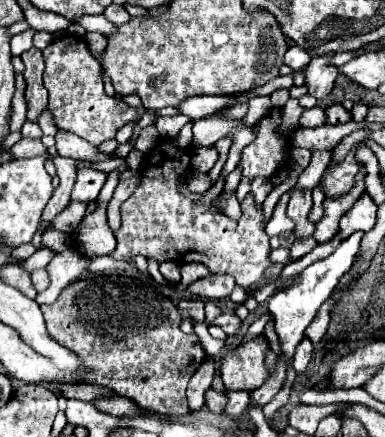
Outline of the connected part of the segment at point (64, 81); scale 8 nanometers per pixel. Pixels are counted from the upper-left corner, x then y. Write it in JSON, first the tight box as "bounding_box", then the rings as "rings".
{"bounding_box":[42,36,144,146],"rings":[[[58,36],[50,46],[42,50],[44,54],[44,88],[50,94],[48,110],[54,118],[54,124],[62,130],[74,132],[76,136],[88,140],[92,146],[100,146],[104,140],[116,136],[118,128],[126,122],[142,116],[144,108],[136,114],[124,100],[106,96],[104,92],[104,74],[96,56],[90,52],[84,38],[76,36]]]}

